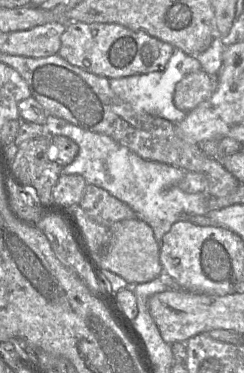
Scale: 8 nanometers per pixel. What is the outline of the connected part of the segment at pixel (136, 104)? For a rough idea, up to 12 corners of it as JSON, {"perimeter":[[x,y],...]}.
{"perimeter":[[175,49],[163,71],[113,78],[136,112],[179,123],[176,84],[202,66]]}

